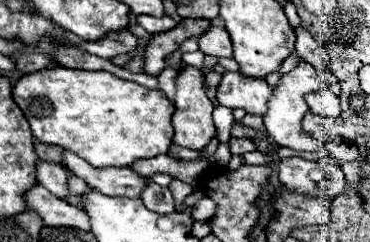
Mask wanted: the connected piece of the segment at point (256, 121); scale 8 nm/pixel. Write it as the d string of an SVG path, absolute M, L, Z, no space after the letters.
M246 114L245 117L240 121L240 124L253 128L256 131L267 135L262 117L259 115Z

